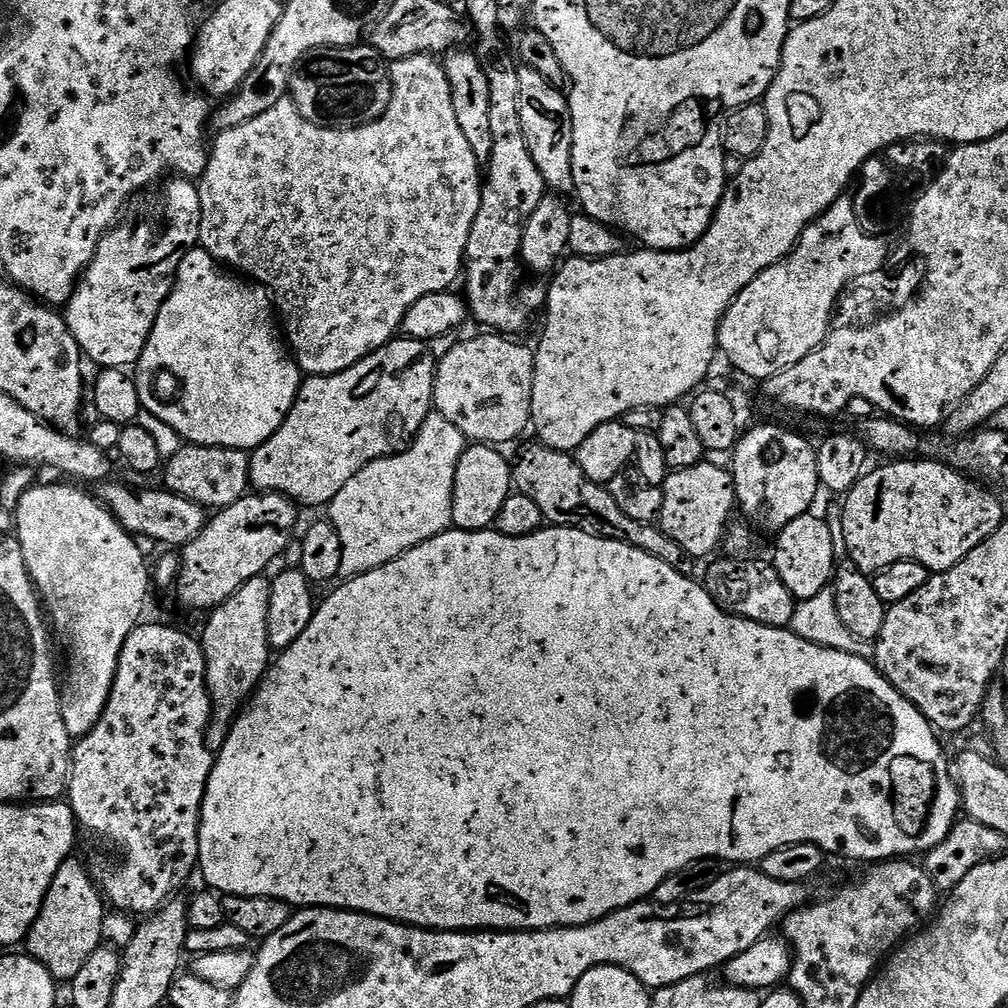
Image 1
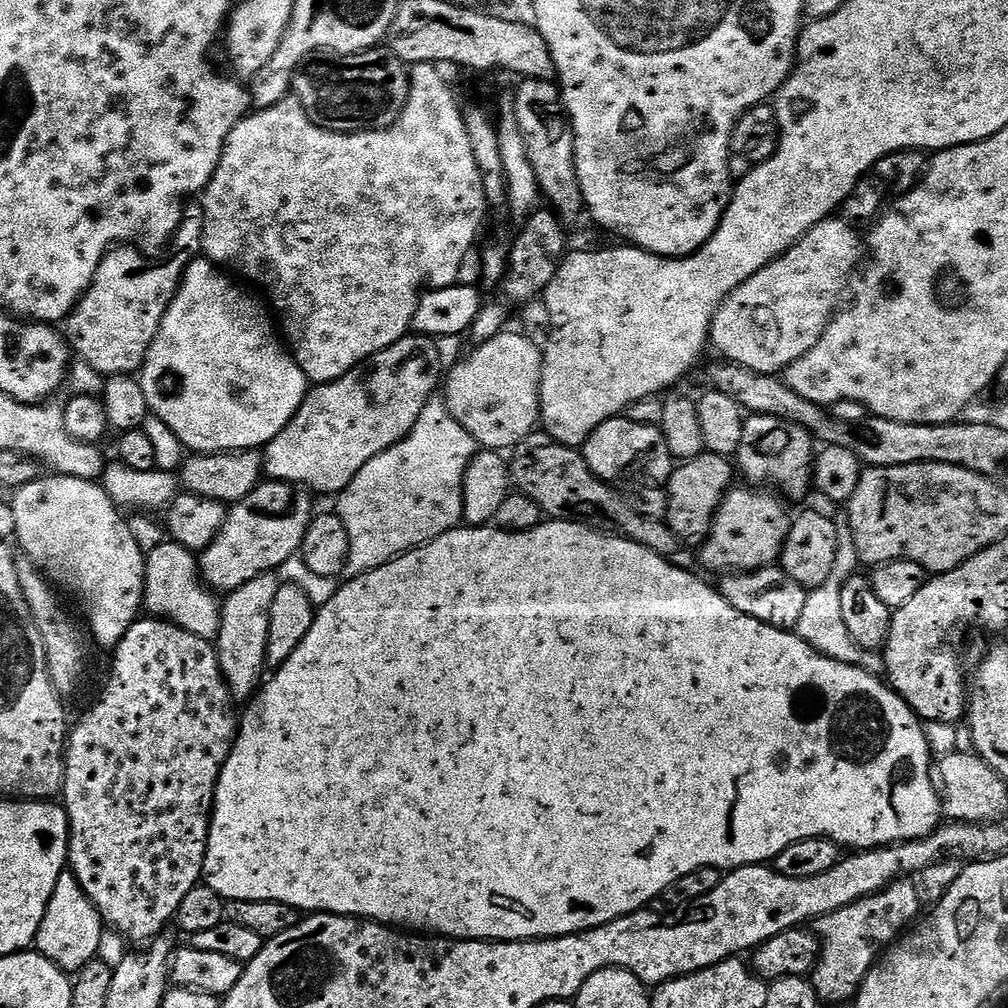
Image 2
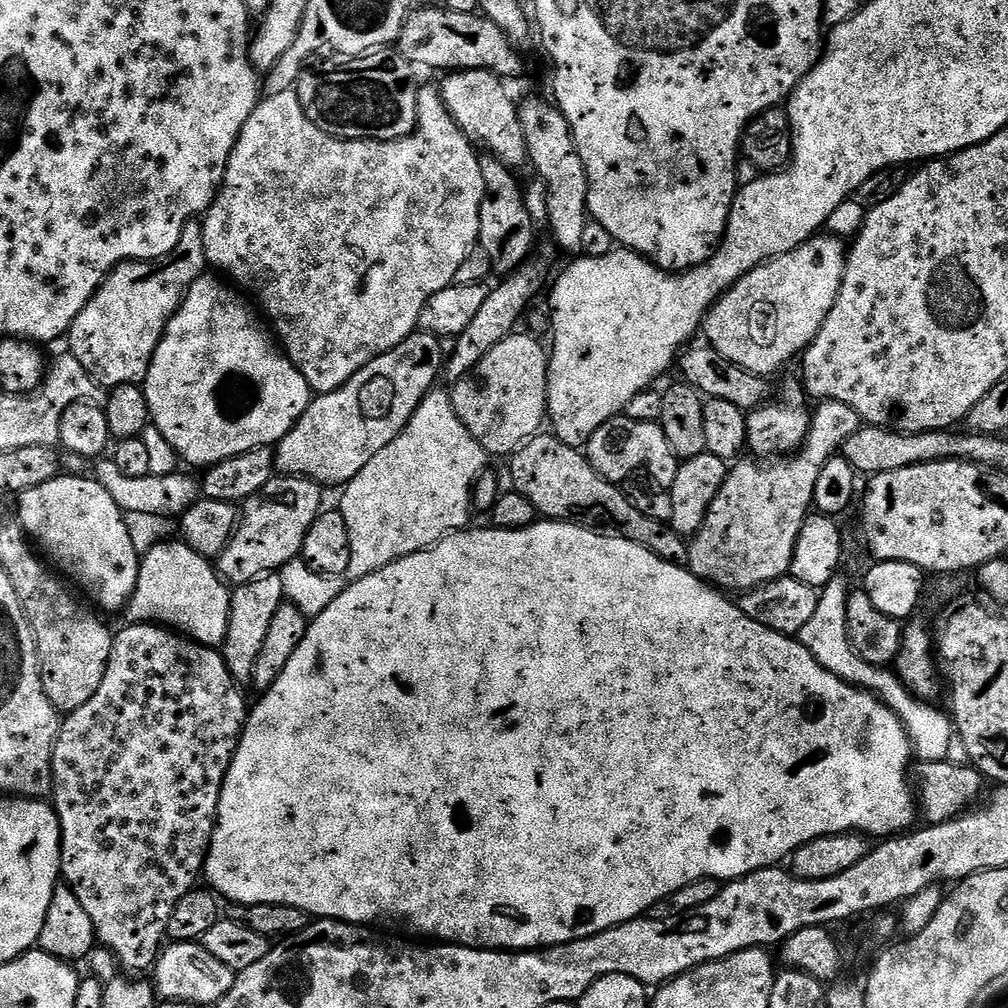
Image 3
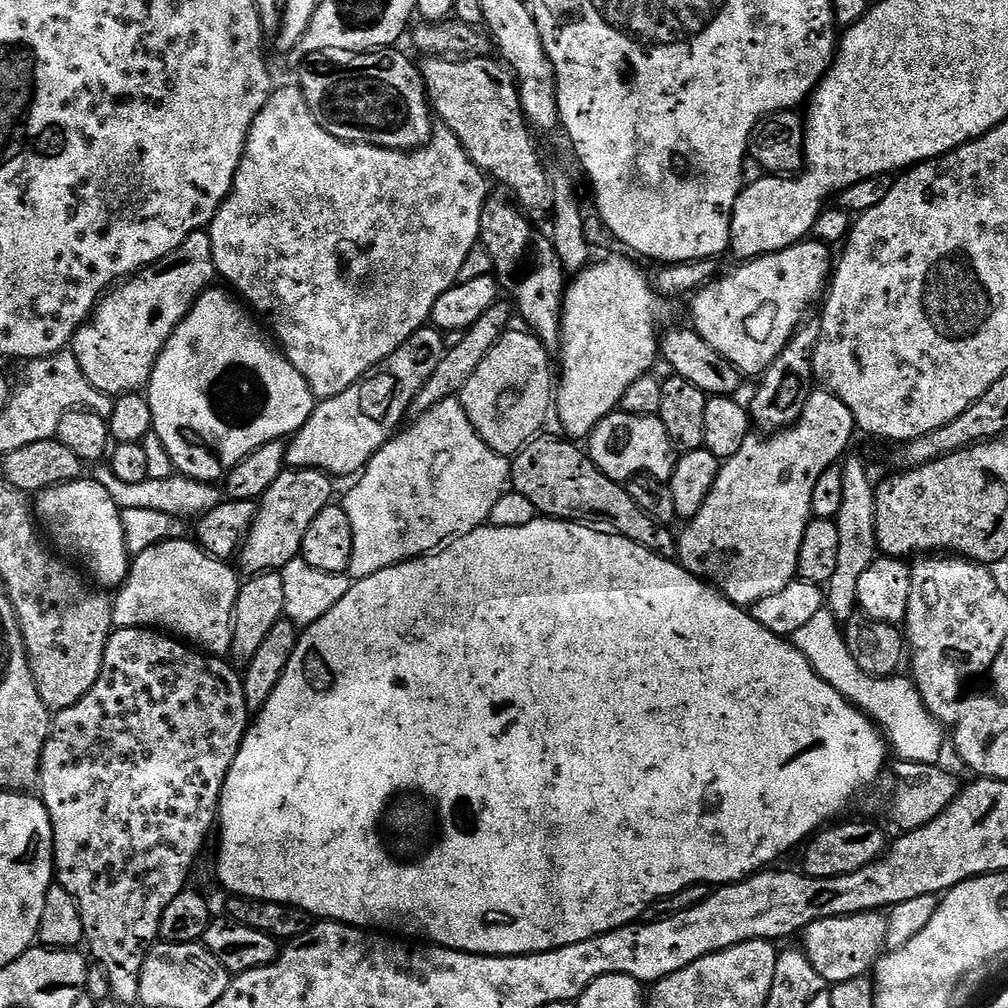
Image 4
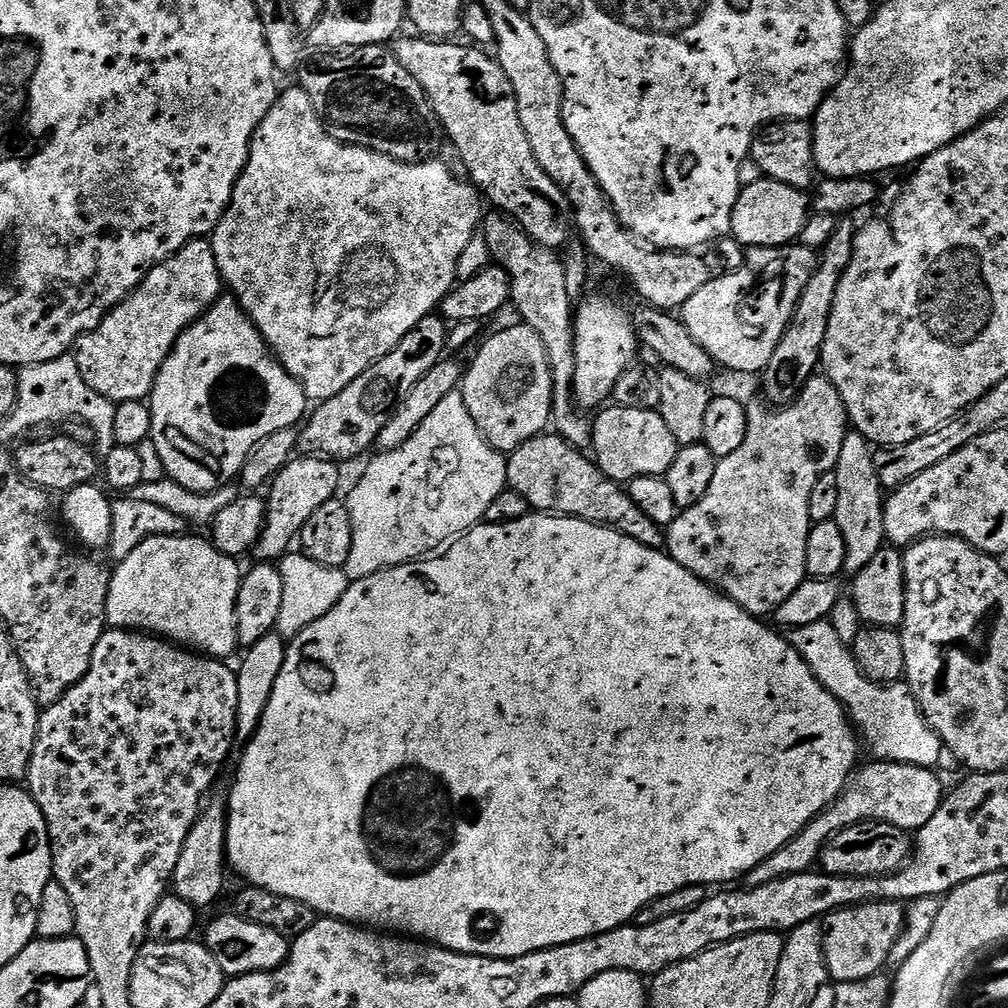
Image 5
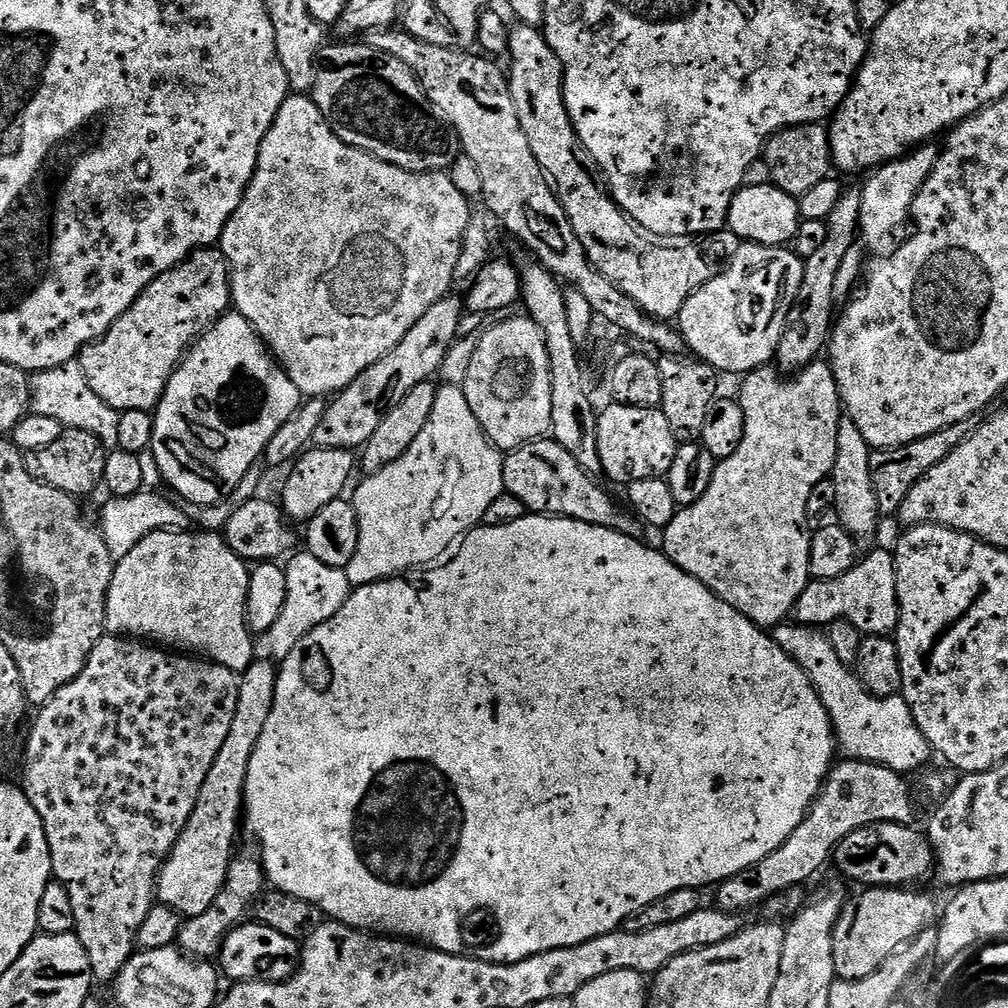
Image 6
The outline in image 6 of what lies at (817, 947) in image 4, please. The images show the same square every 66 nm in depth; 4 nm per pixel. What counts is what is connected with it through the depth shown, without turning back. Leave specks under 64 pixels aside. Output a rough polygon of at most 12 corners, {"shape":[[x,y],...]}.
{"shape":[[907,887],[868,888],[834,926],[834,970],[866,978],[938,920]]}

